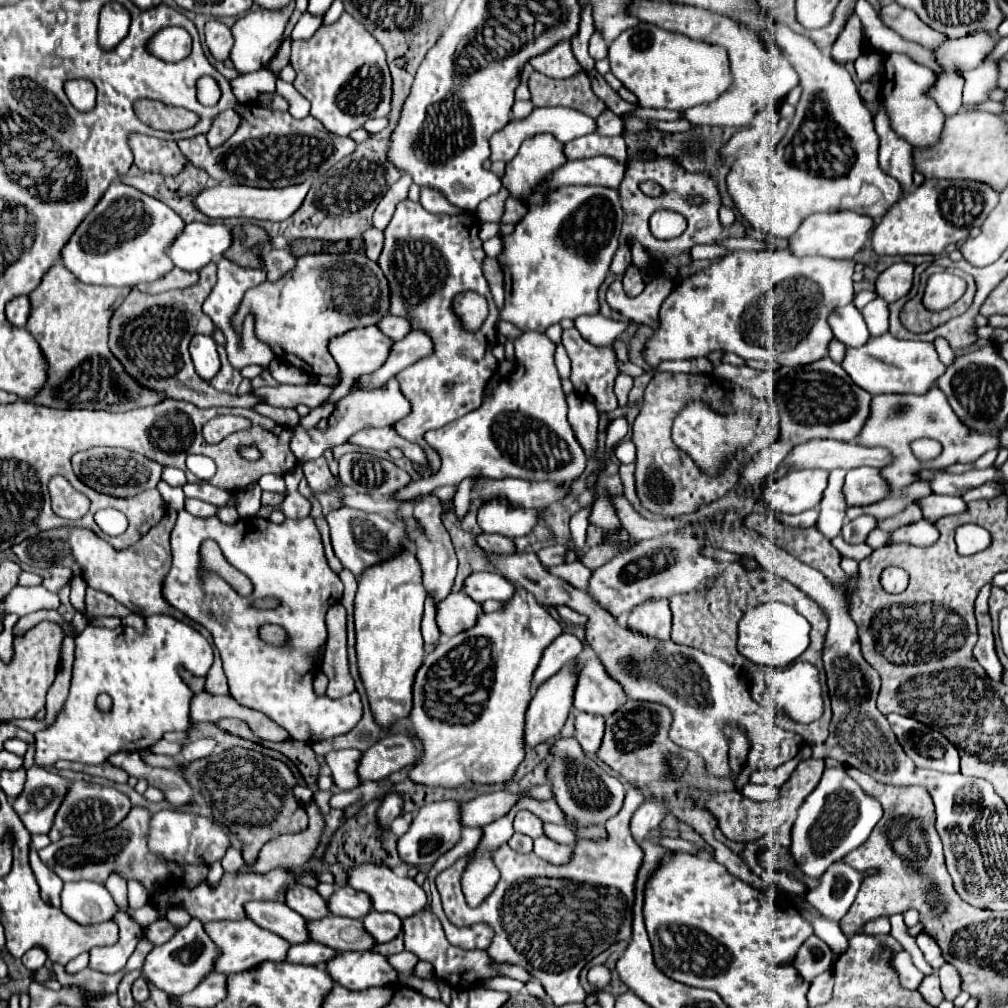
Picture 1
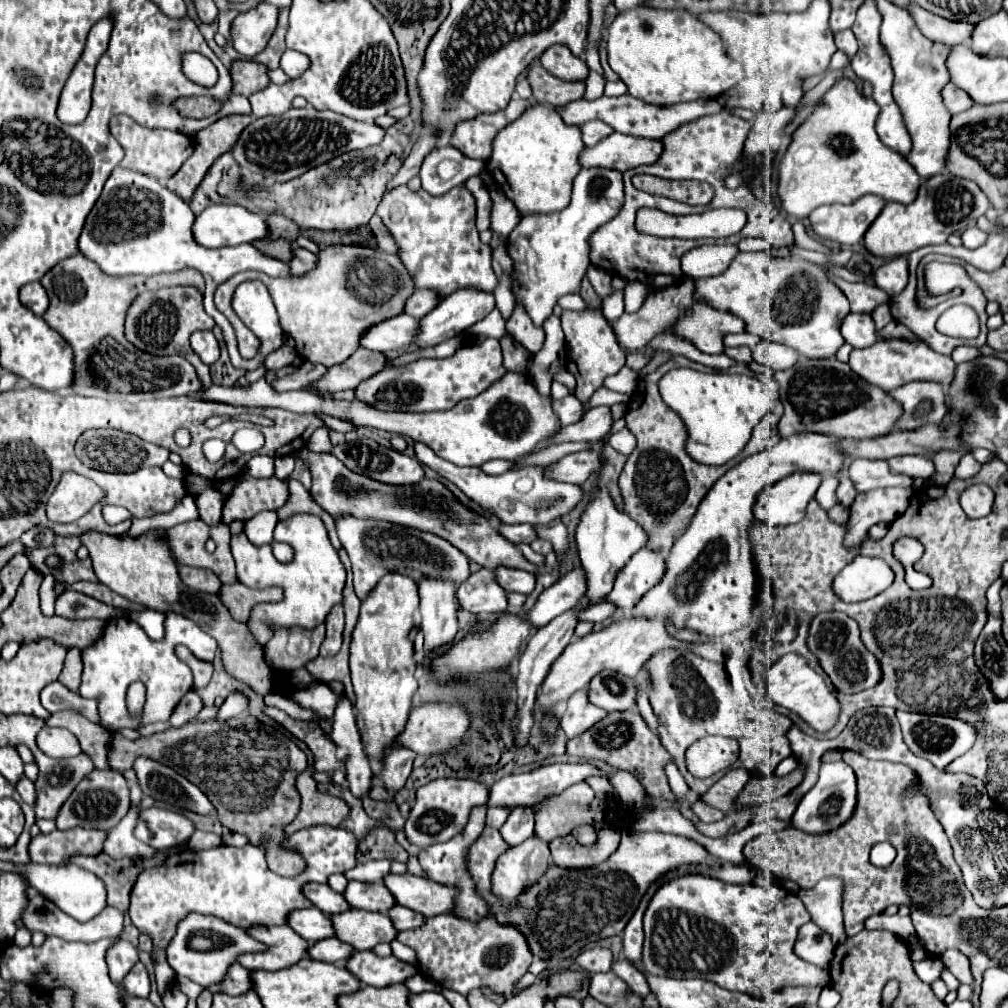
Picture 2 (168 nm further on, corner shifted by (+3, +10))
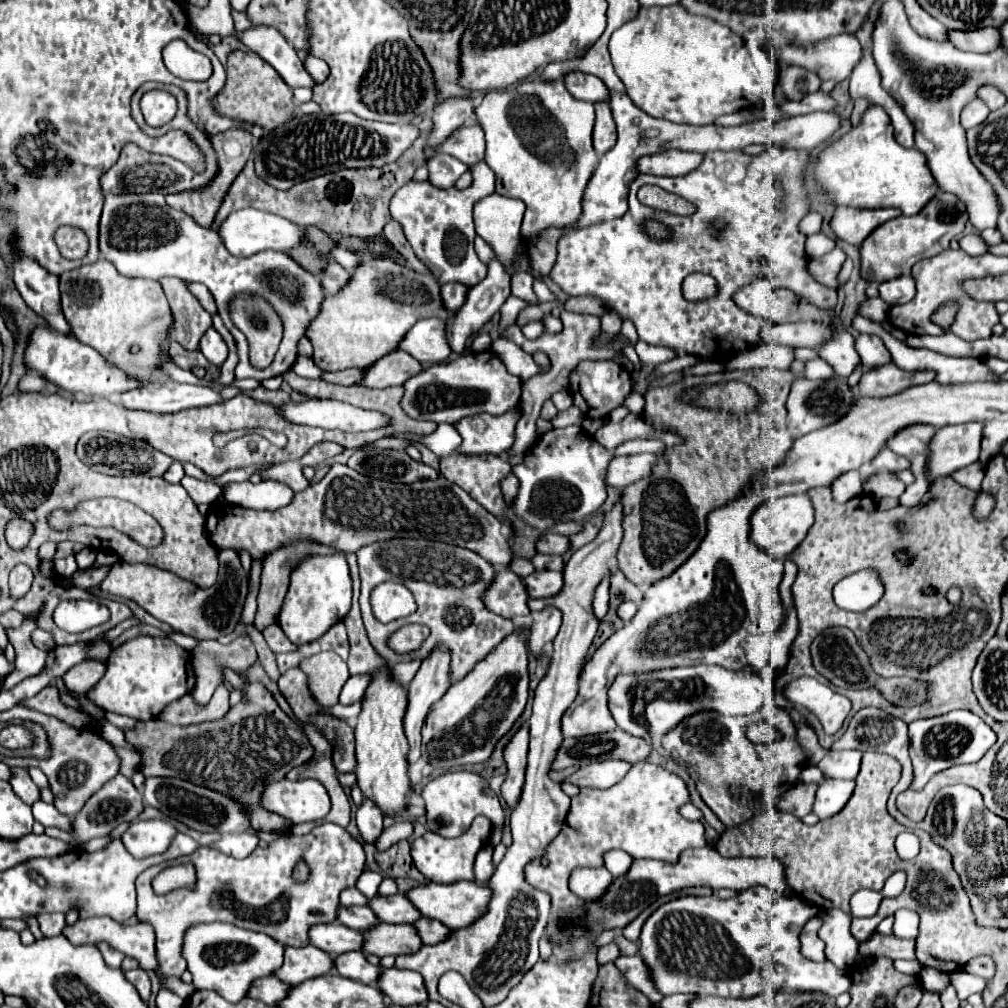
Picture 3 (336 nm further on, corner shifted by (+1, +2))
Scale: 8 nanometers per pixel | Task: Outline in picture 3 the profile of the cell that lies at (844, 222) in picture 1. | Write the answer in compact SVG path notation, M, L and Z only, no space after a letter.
M837 207L829 225L831 225L831 231L837 235L837 239L859 247L873 229L877 229L881 223L899 215L901 215L899 209L895 207L887 207L887 209Z

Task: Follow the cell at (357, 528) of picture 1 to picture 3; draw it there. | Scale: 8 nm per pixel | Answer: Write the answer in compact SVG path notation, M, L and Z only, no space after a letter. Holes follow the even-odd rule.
M387 539L377 541L373 545L365 545L355 555L361 575L359 605L363 613L363 623L371 645L389 665L411 661L413 657L425 657L435 647L435 643L445 643L451 649L451 679L459 681L479 661L483 661L483 657L487 657L505 637L509 637L511 631L515 631L515 625L509 619L485 611L483 603L479 601L479 593L491 583L495 569L469 549L429 539ZM385 581L401 583L415 595L417 611L411 619L431 629L431 635L425 639L419 651L413 651L413 655L385 655L385 639L389 639L395 633L395 629L403 625L403 623L383 625L373 617L369 597L371 591Z

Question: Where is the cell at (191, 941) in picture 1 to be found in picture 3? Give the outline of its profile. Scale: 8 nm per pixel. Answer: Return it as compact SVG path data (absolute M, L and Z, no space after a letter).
M199 923L191 925L185 933L183 957L197 991L213 989L227 1001L235 1003L245 997L253 979L273 975L273 971L283 965L283 945L265 933L239 929L231 923Z

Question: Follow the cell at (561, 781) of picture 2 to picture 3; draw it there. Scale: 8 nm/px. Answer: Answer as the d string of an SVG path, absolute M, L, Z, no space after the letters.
M603 761L595 765L587 765L577 769L573 775L565 777L563 781L577 785L577 787L595 787L595 789L607 789L623 779L631 765L625 761Z

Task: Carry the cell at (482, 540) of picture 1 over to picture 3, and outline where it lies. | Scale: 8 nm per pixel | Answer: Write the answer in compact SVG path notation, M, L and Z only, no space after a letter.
M545 533L535 543L535 549L539 553L557 553L557 555L561 555L567 547L569 547L567 537L565 535L557 535L557 533Z

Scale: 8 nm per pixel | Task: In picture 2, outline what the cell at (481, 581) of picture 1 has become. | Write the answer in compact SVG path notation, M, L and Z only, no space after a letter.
M499 567L495 569L499 585L505 587L505 591L515 591L515 593L531 593L535 589L537 575L521 569L509 569L509 567Z

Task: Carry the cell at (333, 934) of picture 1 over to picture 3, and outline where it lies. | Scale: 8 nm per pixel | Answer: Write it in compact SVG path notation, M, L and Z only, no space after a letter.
M377 923L371 929L363 931L363 953L373 953L377 957L385 955L401 955L401 953L415 953L419 949L421 939L411 925L391 925L391 923Z

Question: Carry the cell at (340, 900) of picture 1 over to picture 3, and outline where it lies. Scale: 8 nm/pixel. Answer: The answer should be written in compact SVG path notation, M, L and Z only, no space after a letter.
M375 895L369 899L369 909L375 913L375 917L383 923L413 923L421 917L421 913L407 901L403 895Z

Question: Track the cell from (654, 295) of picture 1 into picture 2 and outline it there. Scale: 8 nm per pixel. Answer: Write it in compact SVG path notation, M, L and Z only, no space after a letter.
M693 305L693 311L687 311L681 317L677 327L669 331L689 339L699 351L715 355L723 353L723 335L745 331L745 321L727 311L717 311L709 305Z

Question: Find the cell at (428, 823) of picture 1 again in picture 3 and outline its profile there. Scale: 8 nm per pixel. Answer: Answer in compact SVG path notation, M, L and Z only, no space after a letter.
M457 771L457 773L447 773L447 775L441 775L433 781L429 781L421 793L421 797L425 799L425 817L427 817L427 823L425 823L425 829L429 833L437 833L441 837L447 837L447 839L453 839L453 837L459 837L463 835L471 821L477 817L477 815L485 815L493 821L493 825L499 825L503 829L503 807L499 803L499 797L497 793L489 787L487 779L475 775L475 773L469 773L469 771Z

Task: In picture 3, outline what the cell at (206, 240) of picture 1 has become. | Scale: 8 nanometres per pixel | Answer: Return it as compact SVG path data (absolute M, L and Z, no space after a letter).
M239 209L233 211L231 217L227 217L221 227L219 227L219 237L225 245L225 249L237 257L249 257L255 255L259 251L265 249L273 249L273 251L289 251L291 247L299 245L299 241L303 239L303 227L279 217L279 215L271 215L259 209Z

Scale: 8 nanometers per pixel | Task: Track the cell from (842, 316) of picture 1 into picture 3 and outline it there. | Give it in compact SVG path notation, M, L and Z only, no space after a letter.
M859 335L855 339L855 349L863 361L863 365L867 369L873 369L873 367L879 367L879 365L885 365L889 363L891 355L887 353L883 341L879 341L877 335Z

